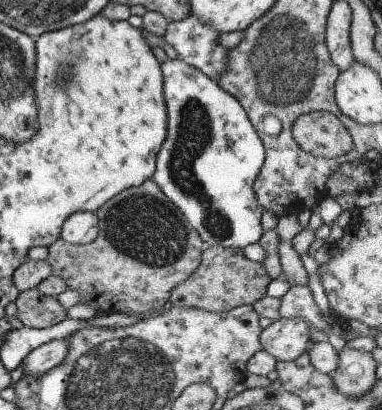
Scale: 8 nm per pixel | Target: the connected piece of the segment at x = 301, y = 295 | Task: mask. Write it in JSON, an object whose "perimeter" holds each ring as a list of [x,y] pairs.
{"perimeter":[[[293,285],[287,289],[280,298],[279,316],[281,319],[304,318],[310,324],[318,323],[317,330],[326,334],[329,330],[327,321],[321,320],[319,309],[307,285]]]}

